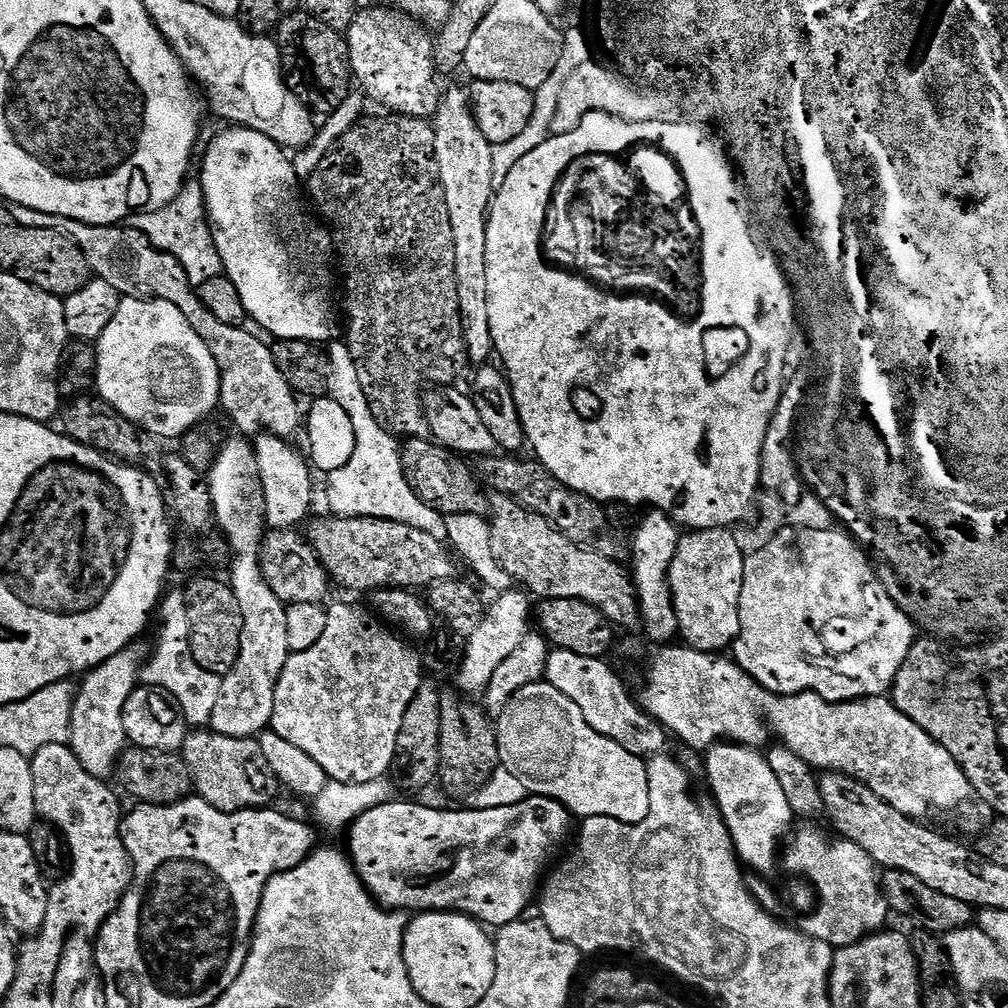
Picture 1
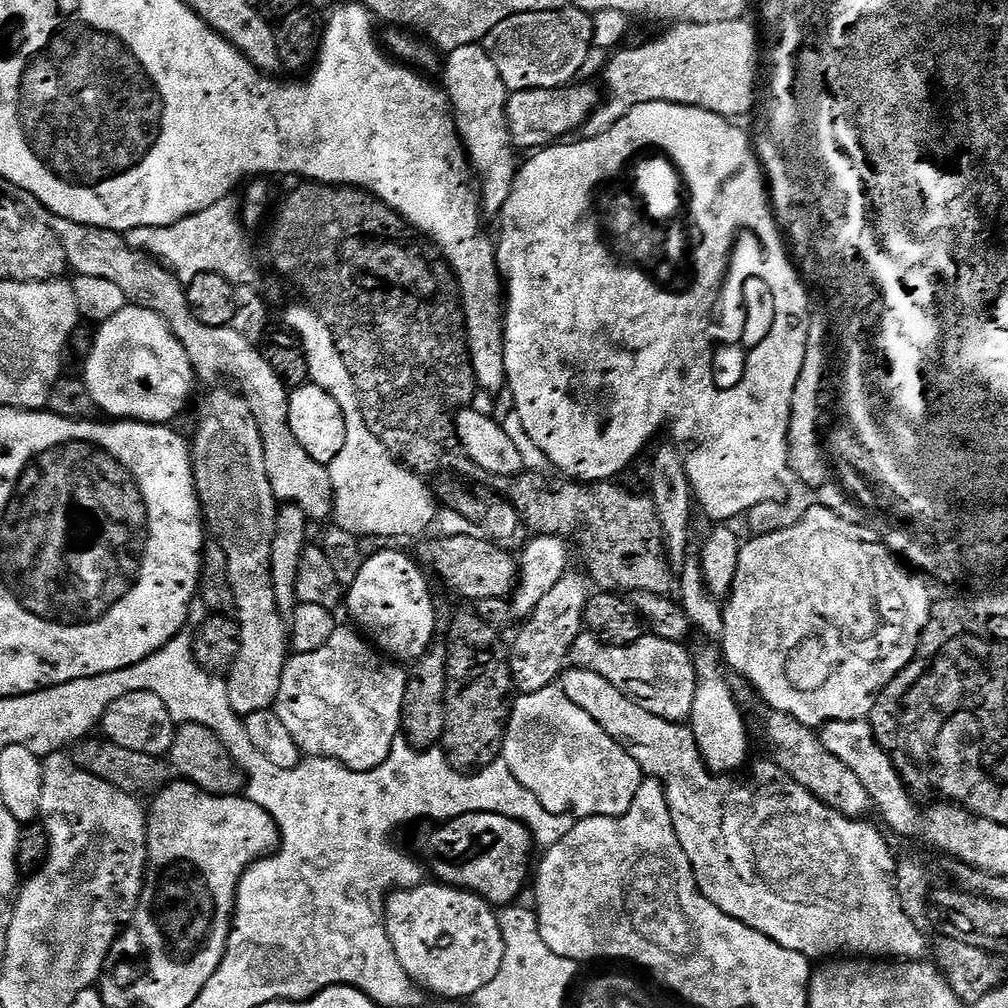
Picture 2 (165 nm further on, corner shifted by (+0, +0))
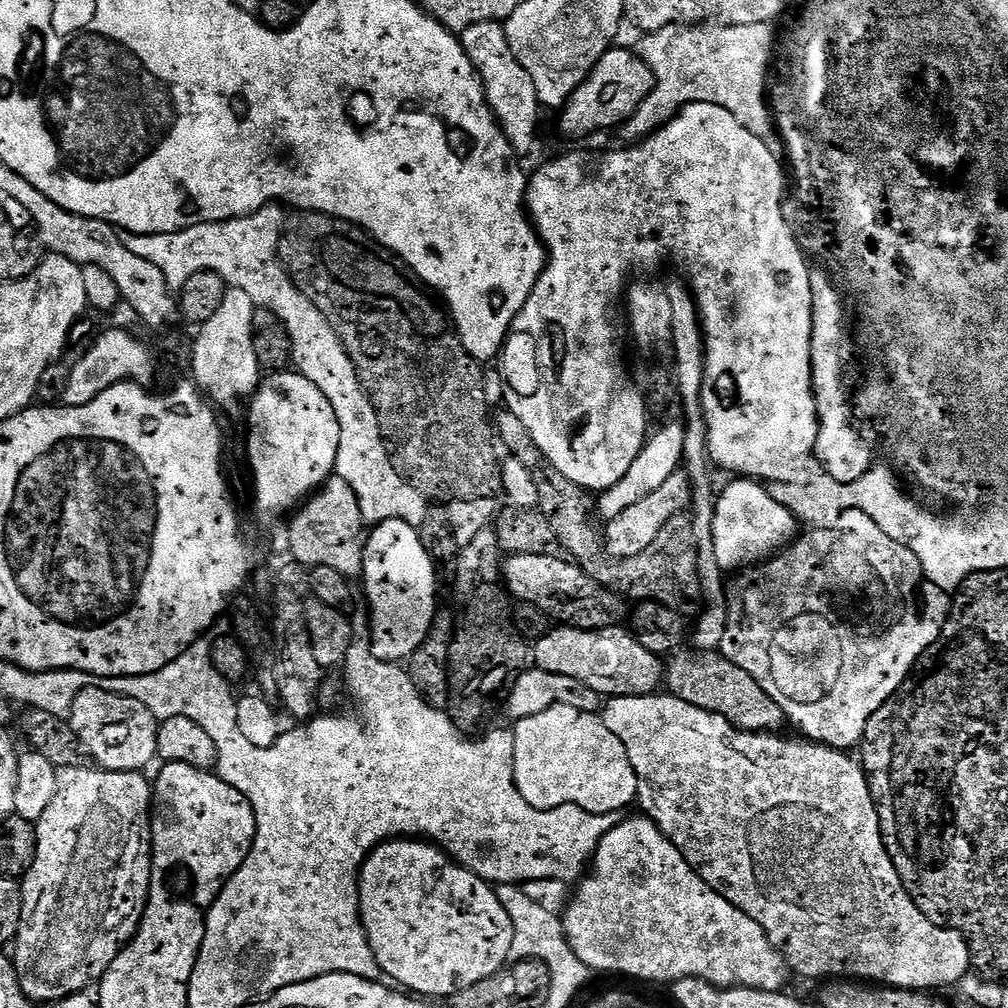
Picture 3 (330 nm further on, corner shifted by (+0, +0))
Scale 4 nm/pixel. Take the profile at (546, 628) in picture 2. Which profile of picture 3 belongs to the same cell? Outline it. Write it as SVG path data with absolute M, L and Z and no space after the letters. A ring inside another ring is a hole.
M678 470L653 490L646 494L642 502L635 506L626 506L622 514L618 514L613 520L607 521L602 528L602 548L612 560L629 560L642 554L658 538L659 532L671 519L679 517L689 511L692 502L692 482L683 470Z

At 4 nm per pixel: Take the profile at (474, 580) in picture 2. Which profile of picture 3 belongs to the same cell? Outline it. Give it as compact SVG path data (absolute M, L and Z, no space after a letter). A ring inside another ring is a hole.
M518 554L508 556L502 564L502 583L511 599L538 606L553 621L569 628L594 630L615 628L625 619L625 601L615 591L602 587L571 559L559 560L553 554ZM624 603L624 604L623 604Z

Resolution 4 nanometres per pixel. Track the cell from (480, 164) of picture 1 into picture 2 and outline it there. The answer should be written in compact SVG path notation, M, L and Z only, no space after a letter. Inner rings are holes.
M467 44L447 53L443 68L444 92L449 100L456 131L464 146L467 163L475 175L476 172L480 175L478 195L483 211L498 214L510 198L512 183L516 181L518 171L518 152L509 137L505 121L505 106L508 104L510 90L502 82L493 60L480 44Z

